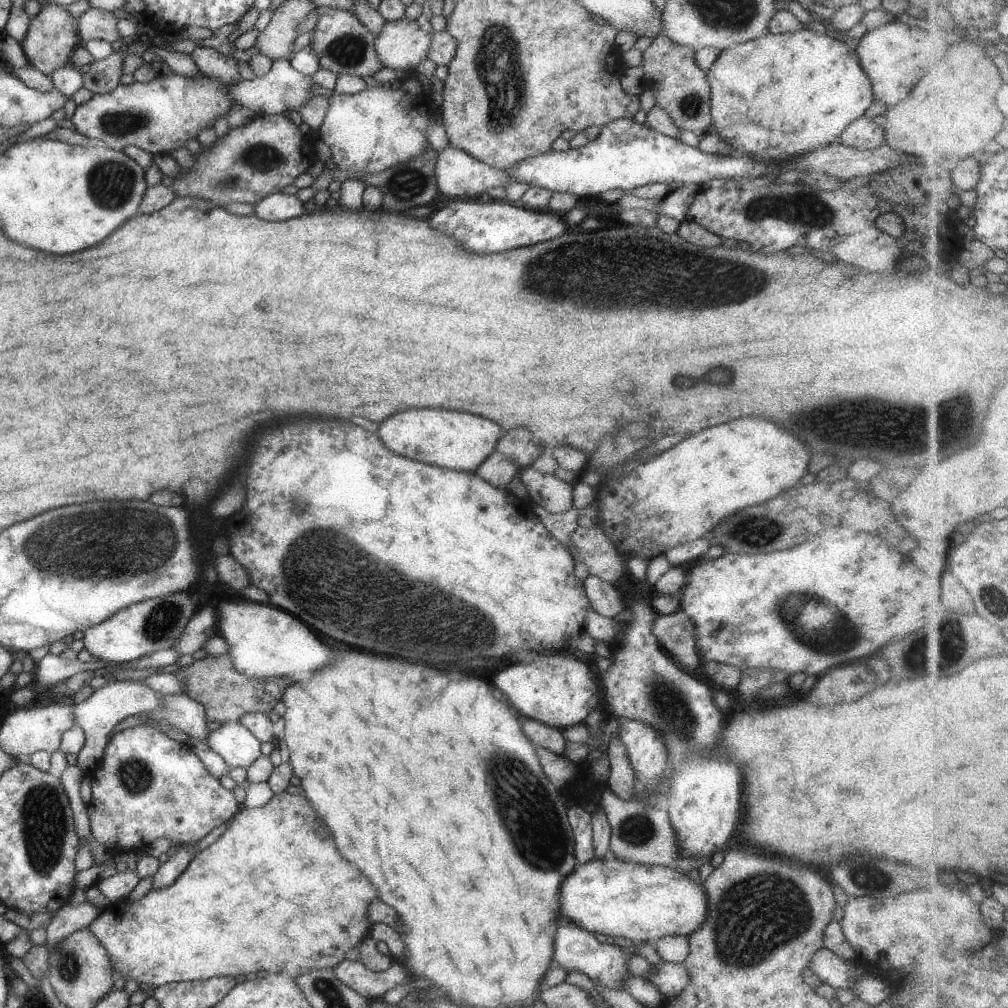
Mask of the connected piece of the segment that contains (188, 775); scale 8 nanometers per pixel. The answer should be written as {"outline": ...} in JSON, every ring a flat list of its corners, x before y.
{"outline":[[145,727,119,731,111,736,101,763,90,772,88,784,91,801,87,811,92,835,114,856,130,850,142,853,158,838,166,838,178,845,198,842,214,828,229,823,241,807,234,793,208,772,204,762,187,743,175,741,160,730]]}

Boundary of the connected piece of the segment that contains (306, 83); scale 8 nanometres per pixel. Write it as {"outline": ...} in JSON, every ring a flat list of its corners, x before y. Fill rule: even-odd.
{"outline":[[278,58,264,76,257,76,253,80,242,78,238,83,230,85,228,94,230,94,235,108,248,108,255,115,284,115,286,112,298,112,302,106,308,104,308,100,313,96,312,86,314,83,313,77,294,70,290,58]]}

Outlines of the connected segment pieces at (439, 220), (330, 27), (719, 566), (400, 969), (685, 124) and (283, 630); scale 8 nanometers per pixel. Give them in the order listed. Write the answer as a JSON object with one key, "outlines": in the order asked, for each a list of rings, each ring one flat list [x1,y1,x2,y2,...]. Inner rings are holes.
{"outlines":[[[451,199,448,206,430,214,428,224,446,236,452,236,466,252,490,254,538,244,560,236,566,230,562,220,564,218,561,215,546,210,533,211,507,200,484,203,477,199]],[[332,6,316,7,318,22,311,32,310,50,318,56,320,68,334,72,338,76,373,76,385,64,380,62,374,46,375,34,370,32,353,12]],[[826,526,824,530,820,530,818,534,814,534,812,538,798,544,796,548,790,548,790,550,760,554,728,552,712,560,702,560,693,568,688,583,682,588,681,609,694,621,696,629,694,640,702,662,714,661,734,665,741,670,745,668,784,670,790,675,804,672,804,674,818,678,831,668,856,661,858,658,864,658,884,644,898,642,898,640,906,638,908,634,920,630,920,626,924,626,926,618,932,618,932,616,940,618,944,614,944,590,942,590,942,574,940,572,938,574,924,572,922,568,918,568,910,560,904,564,904,556,900,552,896,552,894,546,890,546,880,536,856,532,855,528,848,528,848,526]],[[344,959,336,968,333,968,333,971,342,984,367,999,380,998,394,986,406,985,412,979,408,968,396,959,384,972,368,970,360,960,349,959]],[[656,35,652,44,643,52,641,64,644,71,644,85,654,92,656,105,672,117,681,130,692,131,701,137,711,129,710,100,711,90,707,71,696,64,695,50,680,46,668,36]],[[240,599,236,602,222,601,218,604,217,611,218,634,222,635,228,642,228,646,230,646,228,654,232,658,234,670,240,672,240,674,245,674,248,678,300,678,308,676,316,672,316,670,324,668,324,666,328,666,332,662,332,658,334,658,334,652,330,650,330,646,320,642,312,628,284,609]]]}

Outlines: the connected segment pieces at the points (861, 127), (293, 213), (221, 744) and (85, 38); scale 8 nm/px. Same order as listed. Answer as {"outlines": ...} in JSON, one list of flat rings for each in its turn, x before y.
{"outlines":[[[862,115,840,134,838,140,847,147,874,150,886,143,886,140,883,139,884,136,881,125]],[[282,191,265,196,254,206,254,216,272,221,282,222,304,214,304,203,296,195,287,195]],[[239,720,223,723,205,741,230,767,248,768,262,755,261,742]],[[90,7,76,20,77,33,81,36,83,44,94,39,112,43,121,40,116,28,118,20,112,11]]]}

